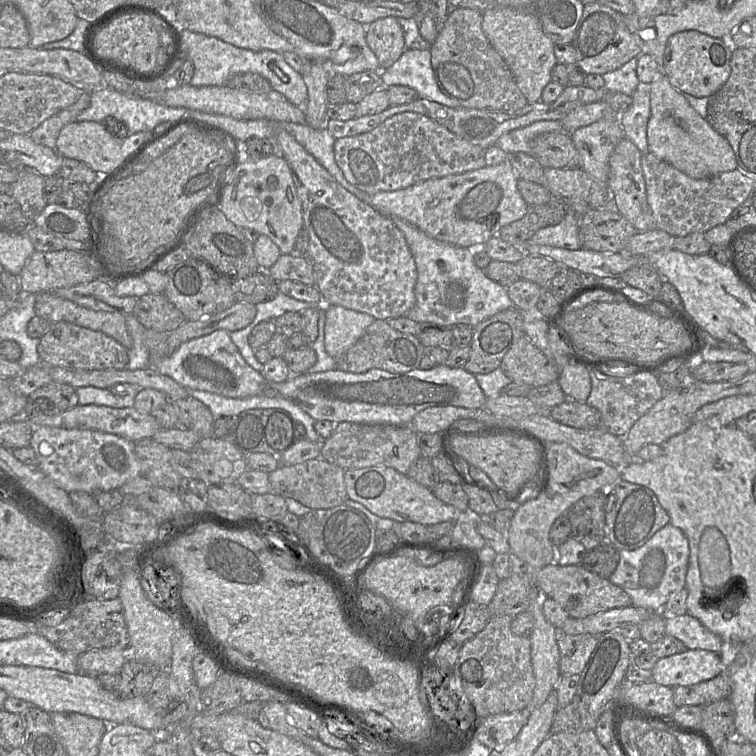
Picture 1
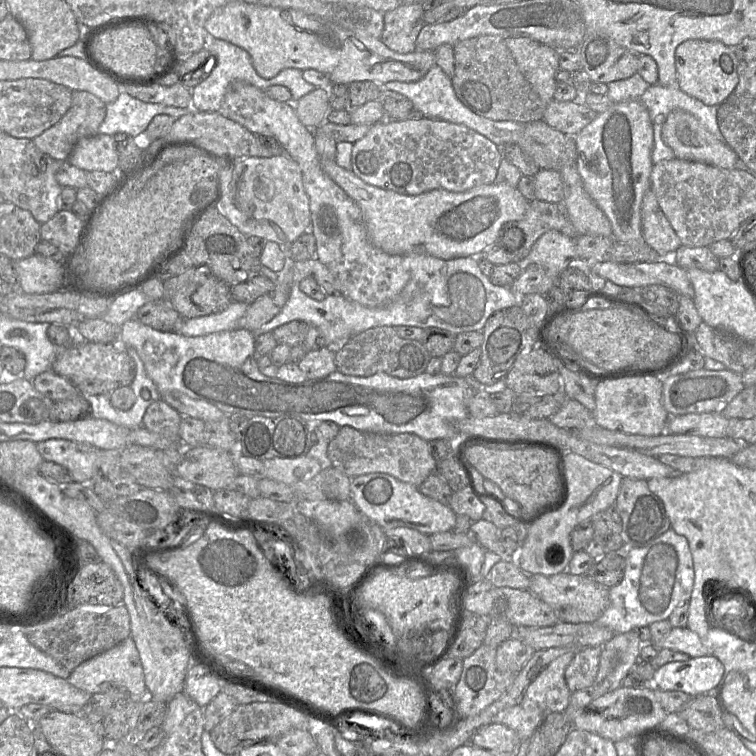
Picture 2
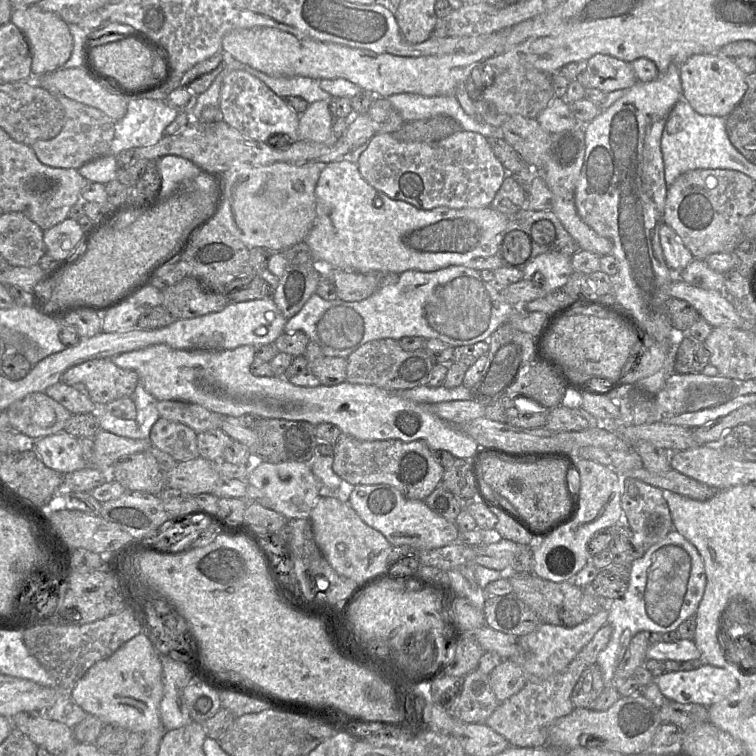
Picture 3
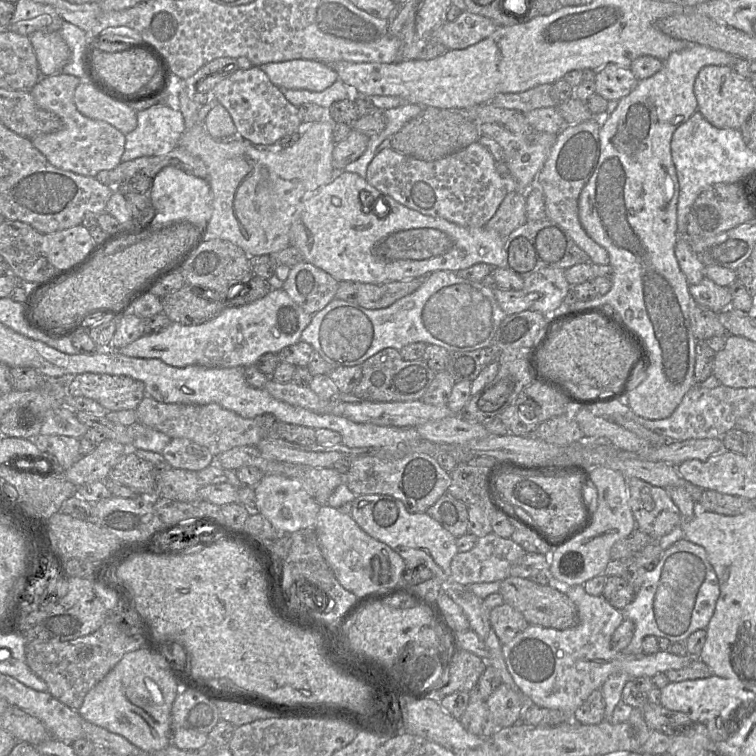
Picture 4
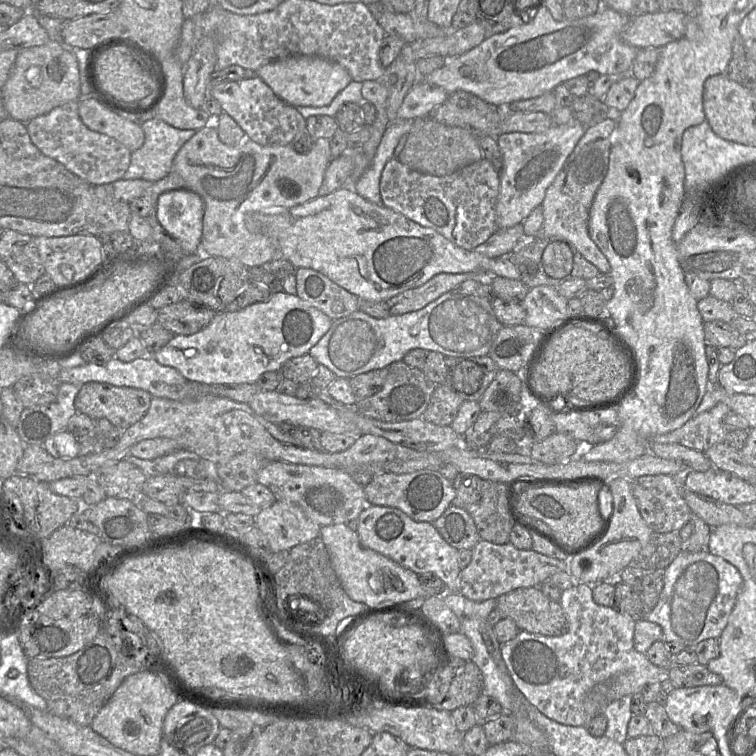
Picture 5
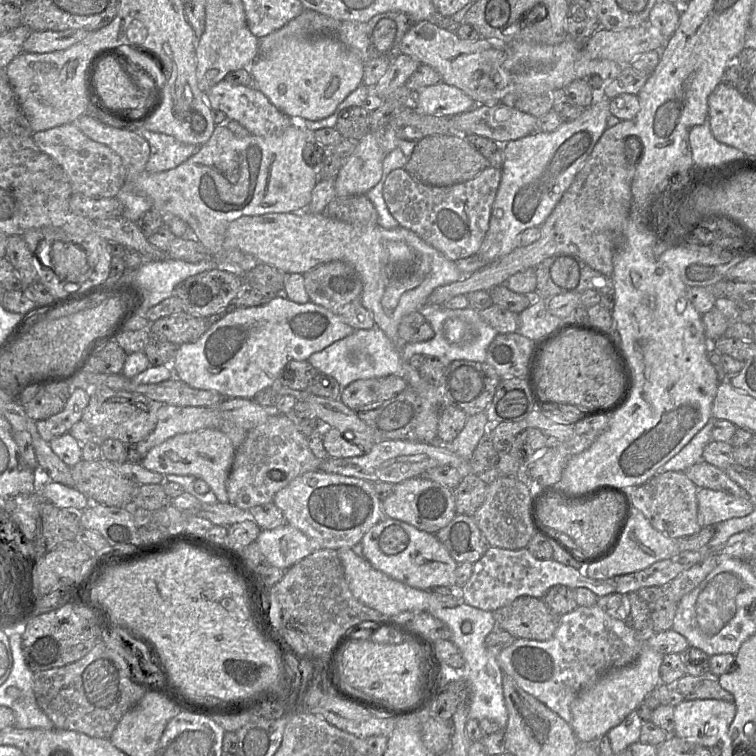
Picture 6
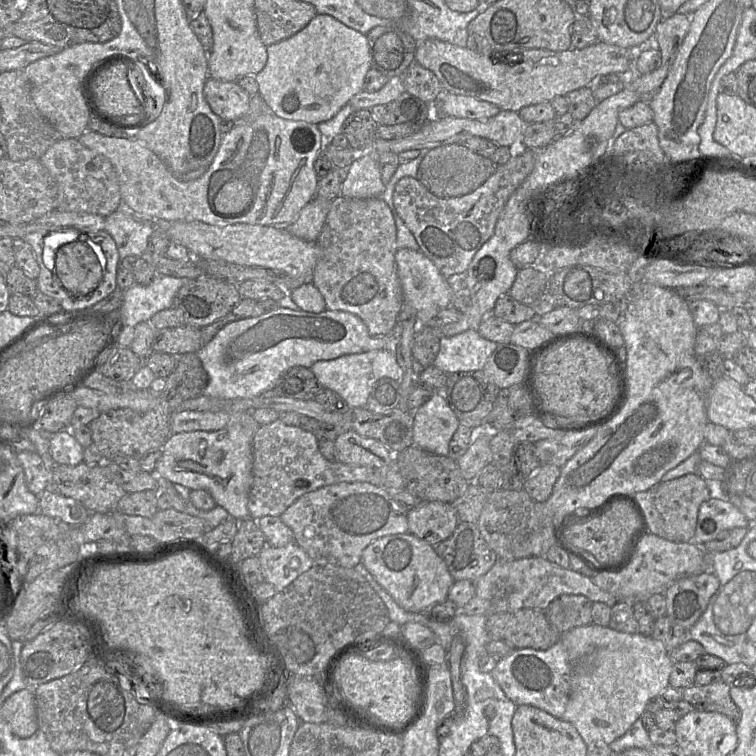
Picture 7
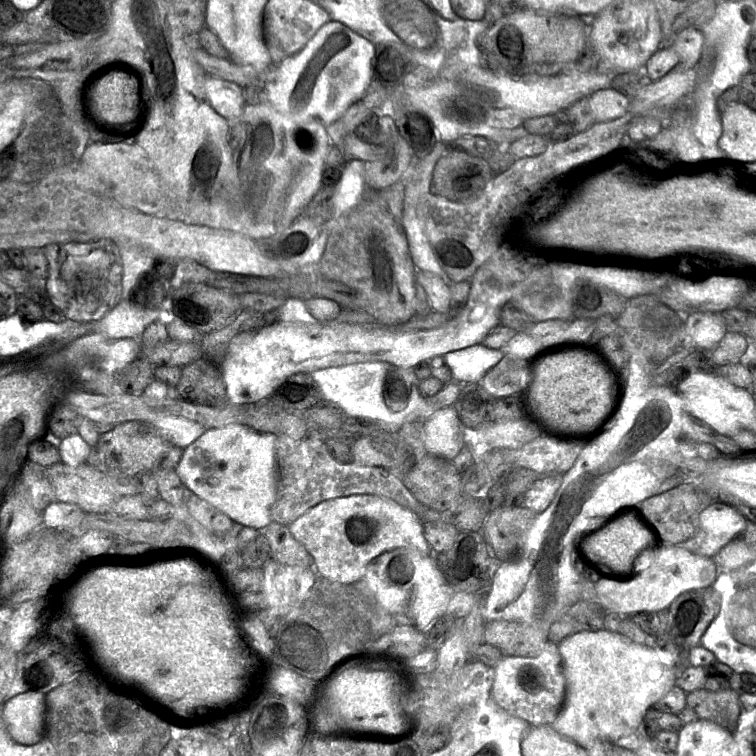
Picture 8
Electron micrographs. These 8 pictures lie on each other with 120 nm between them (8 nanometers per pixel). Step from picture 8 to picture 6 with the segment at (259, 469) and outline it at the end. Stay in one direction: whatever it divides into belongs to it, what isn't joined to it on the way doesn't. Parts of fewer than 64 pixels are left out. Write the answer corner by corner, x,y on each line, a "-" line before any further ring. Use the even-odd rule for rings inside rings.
205,428
193,432
178,434
151,448
141,464
164,476
194,476
204,480
215,494
218,502
228,503
226,484
232,467
236,448
223,432

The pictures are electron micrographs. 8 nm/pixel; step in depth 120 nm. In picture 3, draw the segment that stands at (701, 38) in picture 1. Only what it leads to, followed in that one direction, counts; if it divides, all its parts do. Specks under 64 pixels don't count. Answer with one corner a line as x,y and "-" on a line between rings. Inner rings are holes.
694,54
680,66
683,98
701,115
726,118
747,91
746,75
733,58
719,54

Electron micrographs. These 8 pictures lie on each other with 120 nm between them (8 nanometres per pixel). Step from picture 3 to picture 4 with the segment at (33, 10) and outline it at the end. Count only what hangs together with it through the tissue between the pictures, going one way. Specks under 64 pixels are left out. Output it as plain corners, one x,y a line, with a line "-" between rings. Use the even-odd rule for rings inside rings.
38,30
28,37
37,59
41,77
62,72
71,53
59,31

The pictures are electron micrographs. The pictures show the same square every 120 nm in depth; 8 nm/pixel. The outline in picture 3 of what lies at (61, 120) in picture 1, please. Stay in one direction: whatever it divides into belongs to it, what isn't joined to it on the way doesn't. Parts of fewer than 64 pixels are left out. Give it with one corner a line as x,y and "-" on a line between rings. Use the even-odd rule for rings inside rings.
55,93
54,96
64,109
64,125
56,137
38,140
31,146
37,158
50,167
79,169
94,159
110,154
115,121
102,111
72,100
62,93

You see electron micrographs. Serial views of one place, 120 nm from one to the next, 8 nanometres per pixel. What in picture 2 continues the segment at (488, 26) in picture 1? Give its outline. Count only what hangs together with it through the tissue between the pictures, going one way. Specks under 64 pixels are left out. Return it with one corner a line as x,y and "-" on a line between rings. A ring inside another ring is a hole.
508,37
504,42
522,74
548,105
553,99
557,84
555,80
559,70
557,49
527,37

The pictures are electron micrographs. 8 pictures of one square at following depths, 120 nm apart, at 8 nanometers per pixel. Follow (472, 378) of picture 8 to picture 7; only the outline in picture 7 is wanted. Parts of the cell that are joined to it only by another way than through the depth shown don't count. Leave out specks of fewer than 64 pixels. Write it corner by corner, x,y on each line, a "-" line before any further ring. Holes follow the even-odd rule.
467,330
440,339
433,365
446,374
483,370
497,343
483,338
477,330

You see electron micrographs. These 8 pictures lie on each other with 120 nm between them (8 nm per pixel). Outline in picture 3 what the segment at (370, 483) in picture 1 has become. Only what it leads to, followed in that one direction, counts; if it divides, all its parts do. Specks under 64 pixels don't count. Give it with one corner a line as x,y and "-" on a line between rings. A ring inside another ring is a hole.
387,484
356,485
349,489
349,505
370,527
379,531
391,546
409,545
417,550
430,550
458,543
459,530
433,512
422,500
409,499

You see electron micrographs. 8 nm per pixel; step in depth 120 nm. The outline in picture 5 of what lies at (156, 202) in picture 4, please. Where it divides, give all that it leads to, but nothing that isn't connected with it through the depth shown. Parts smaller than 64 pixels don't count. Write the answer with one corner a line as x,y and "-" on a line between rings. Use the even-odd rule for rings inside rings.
185,188
159,195
156,217
179,247
179,257
201,252
205,204
195,192

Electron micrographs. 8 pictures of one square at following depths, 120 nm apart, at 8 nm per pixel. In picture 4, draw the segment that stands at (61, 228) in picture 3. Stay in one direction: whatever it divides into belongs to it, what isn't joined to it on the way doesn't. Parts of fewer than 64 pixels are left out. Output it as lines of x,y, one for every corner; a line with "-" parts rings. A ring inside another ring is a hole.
83,225
45,234
45,256
56,270
54,275
68,274
83,263
93,253
94,240

